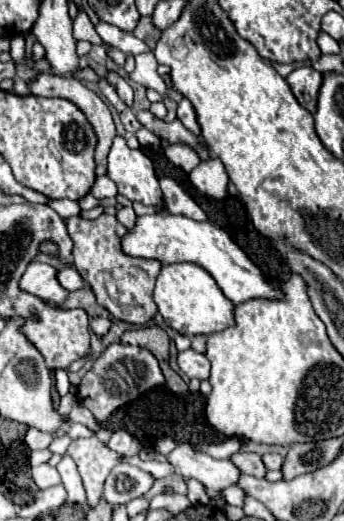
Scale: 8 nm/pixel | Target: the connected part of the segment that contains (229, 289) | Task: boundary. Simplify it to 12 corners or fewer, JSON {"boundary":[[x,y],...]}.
{"boundary":[[153,213],[129,257],[197,263],[235,305],[281,295],[221,227]]}

